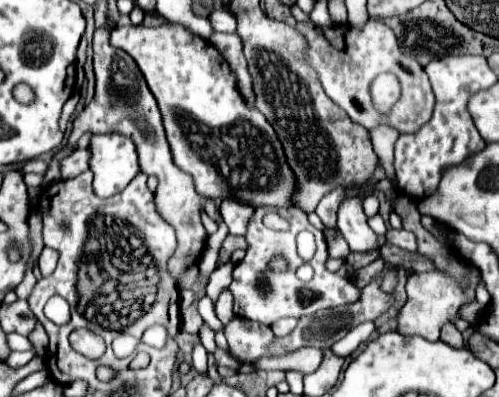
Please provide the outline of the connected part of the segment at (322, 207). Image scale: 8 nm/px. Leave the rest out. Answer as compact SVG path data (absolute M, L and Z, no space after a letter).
M337 186L335 190L331 190L329 194L323 196L323 200L317 204L317 216L323 220L325 226L335 228L335 220L337 220L337 208L343 202L343 198L347 196L347 188Z

